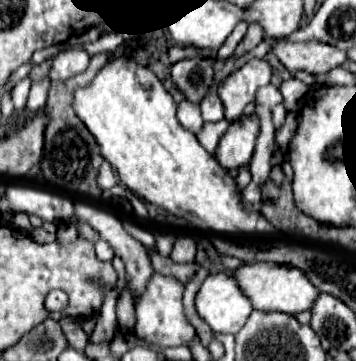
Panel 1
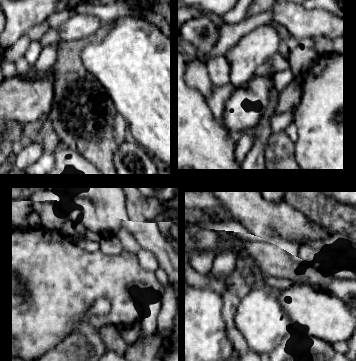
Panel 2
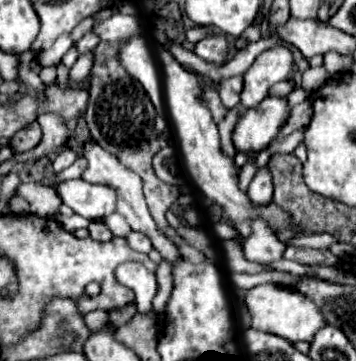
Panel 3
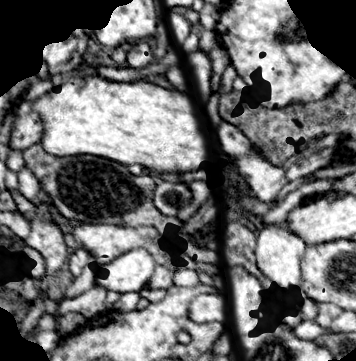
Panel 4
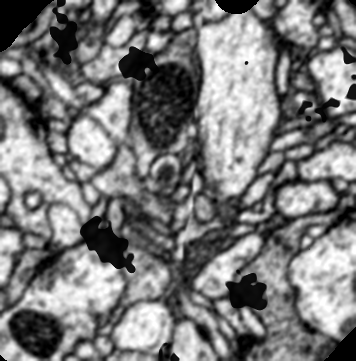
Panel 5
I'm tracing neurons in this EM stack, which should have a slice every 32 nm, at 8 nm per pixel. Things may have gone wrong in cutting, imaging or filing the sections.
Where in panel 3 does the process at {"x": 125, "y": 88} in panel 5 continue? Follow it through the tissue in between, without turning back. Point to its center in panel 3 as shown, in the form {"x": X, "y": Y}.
{"x": 102, "y": 167}

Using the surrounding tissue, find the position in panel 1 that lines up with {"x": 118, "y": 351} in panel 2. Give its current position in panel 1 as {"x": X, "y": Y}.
{"x": 77, "y": 343}

